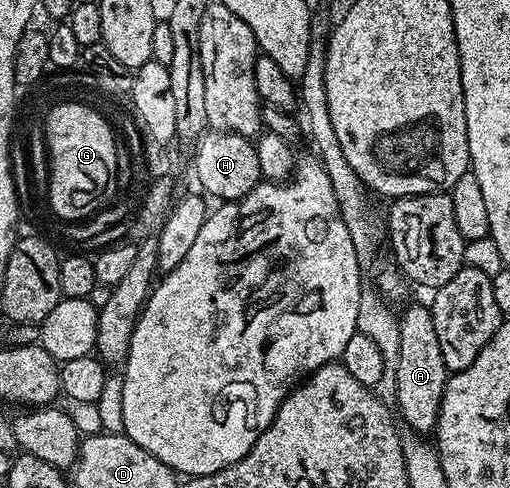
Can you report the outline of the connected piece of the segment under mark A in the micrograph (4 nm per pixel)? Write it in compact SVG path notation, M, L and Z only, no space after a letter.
M425 302L414 303L406 312L401 312L400 325L400 353L396 361L396 411L401 422L409 430L423 436L429 436L438 426L438 414L442 404L442 394L446 388L448 372L444 365L444 357L440 353L440 340L436 337L436 321L432 321L432 313Z

